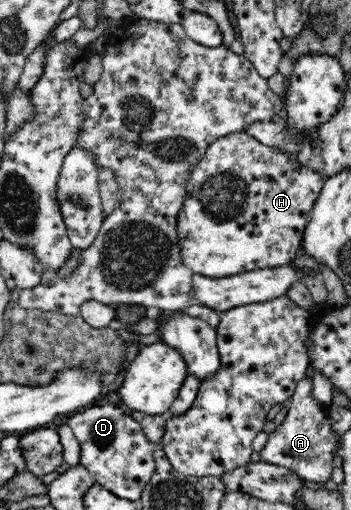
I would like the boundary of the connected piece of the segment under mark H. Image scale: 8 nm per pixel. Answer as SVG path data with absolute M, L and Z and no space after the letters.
M245 131L228 133L216 140L192 169L186 183L187 195L176 219L183 263L194 274L214 278L289 264L301 246L311 209L326 178L307 164L299 164L297 158L261 144Z

